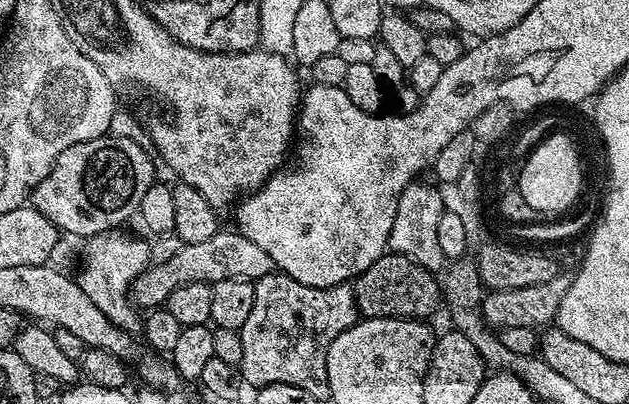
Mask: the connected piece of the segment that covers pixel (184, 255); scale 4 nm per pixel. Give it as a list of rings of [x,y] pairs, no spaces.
[[[218,229],[215,237],[208,241],[186,243],[171,261],[163,261],[146,267],[145,272],[136,279],[131,288],[131,299],[138,308],[157,309],[179,289],[179,285],[192,283],[214,284],[224,279],[247,279],[256,281],[274,274],[275,268],[271,257],[262,247],[255,245],[255,241],[247,241],[236,229]]]

